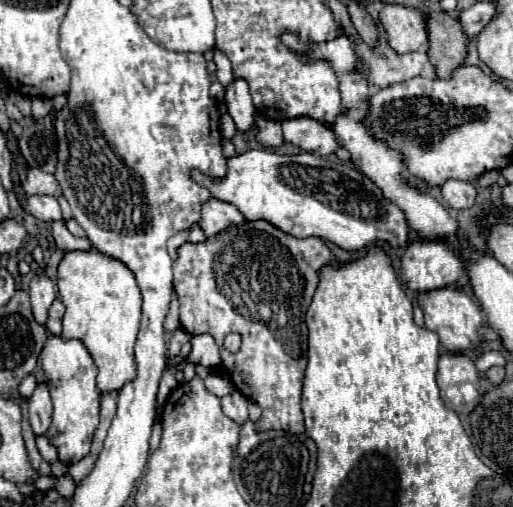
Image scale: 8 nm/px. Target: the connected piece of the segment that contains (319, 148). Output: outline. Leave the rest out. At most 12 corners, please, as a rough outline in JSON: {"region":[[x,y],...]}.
{"region":[[310,117],[282,121],[284,141],[330,155],[332,129]]}

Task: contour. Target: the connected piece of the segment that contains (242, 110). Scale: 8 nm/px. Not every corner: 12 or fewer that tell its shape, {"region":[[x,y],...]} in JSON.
{"region":[[244,79],[226,87],[224,101],[238,131],[256,125]]}

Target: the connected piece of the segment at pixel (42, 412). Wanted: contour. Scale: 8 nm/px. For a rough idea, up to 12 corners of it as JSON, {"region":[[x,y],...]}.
{"region":[[38,385],[30,403],[34,435],[52,423],[52,401],[46,385]]}

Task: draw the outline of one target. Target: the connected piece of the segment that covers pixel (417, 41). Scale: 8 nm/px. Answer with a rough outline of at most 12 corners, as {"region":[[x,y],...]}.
{"region":[[384,5],[380,21],[394,51],[428,43],[426,13]]}

